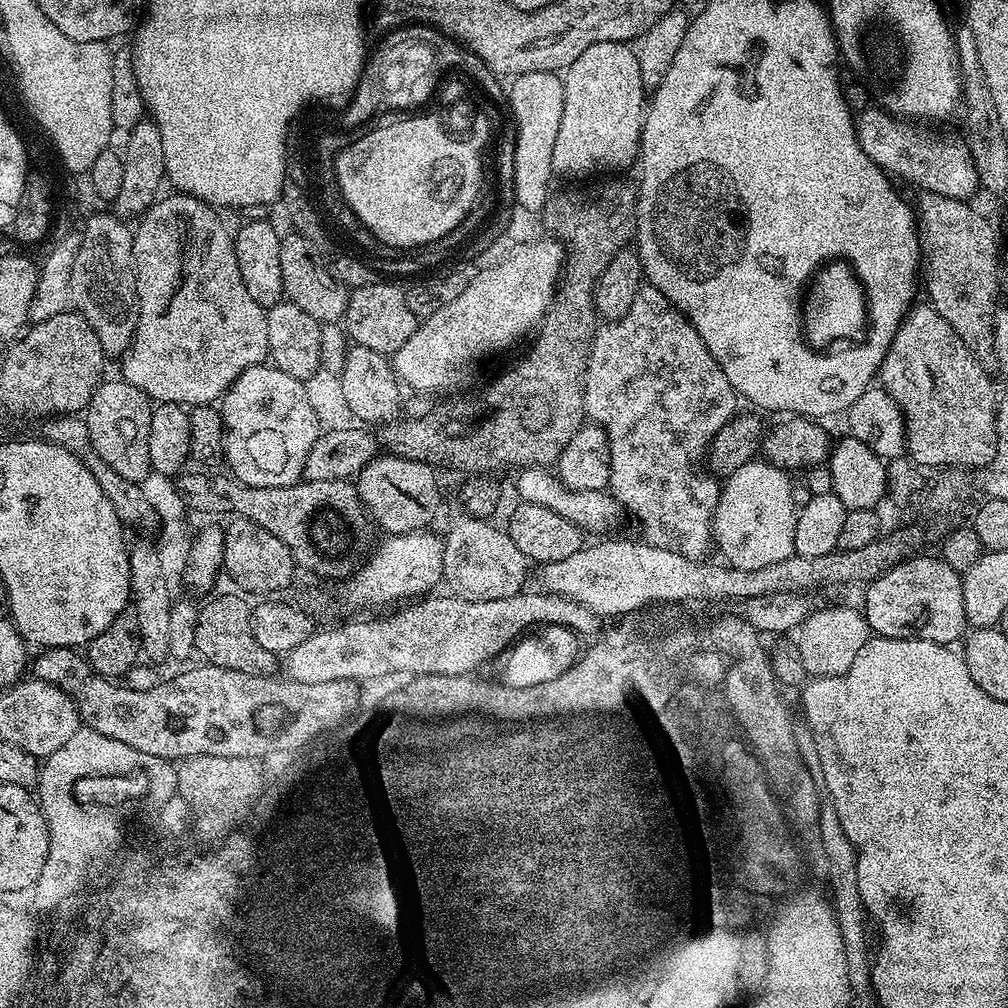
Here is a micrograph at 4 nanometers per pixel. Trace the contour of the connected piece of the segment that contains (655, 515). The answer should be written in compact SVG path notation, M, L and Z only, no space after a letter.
M641 286L634 298L634 302L630 306L630 310L626 310L624 317L621 320L605 323L597 331L592 343L592 349L590 350L588 365L586 366L584 415L591 423L599 426L604 432L604 437L608 440L606 449L606 457L608 456L607 491L612 494L625 513L629 512L640 523L640 528L644 531L642 536L645 541L656 547L664 547L671 551L676 551L687 559L703 561L709 555L707 554L708 547L711 549L714 544L712 519L715 516L715 508L718 506L722 484L715 475L712 475L711 472L703 467L700 467L701 469L696 468L696 463L699 460L701 463L705 459L712 439L722 429L722 426L726 426L728 420L737 414L736 400L738 401L738 393L730 386L726 374L722 374L722 366L718 366L714 354L710 354L710 350L706 350L706 342L702 342L698 330L694 330L692 323L657 288Z

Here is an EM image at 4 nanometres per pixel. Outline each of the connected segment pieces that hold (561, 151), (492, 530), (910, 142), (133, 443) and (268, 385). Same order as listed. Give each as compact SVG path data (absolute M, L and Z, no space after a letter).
M602 42L601 44L595 44L594 46L589 46L586 50L582 50L582 54L578 54L578 62L574 62L566 70L566 75L563 77L564 82L564 105L562 106L562 122L558 126L558 139L554 141L554 158L552 159L552 170L557 177L560 176L584 176L587 172L608 172L604 174L612 174L615 168L628 168L637 163L638 157L640 155L640 135L644 129L644 118L646 115L646 90L642 86L642 70L638 70L638 58L636 57L635 47L629 46L627 43L619 44L618 42Z
M466 516L458 519L443 537L443 583L447 584L447 591L459 600L464 601L497 601L519 595L525 589L526 576L530 562L514 539L505 529L496 528L492 522L481 517Z
M879 106L857 111L854 119L856 137L868 157L893 177L901 176L906 183L913 184L916 190L942 194L946 198L968 202L981 187L978 170L963 139L955 140L952 136L923 132L920 129L923 127L903 118L897 118Z
M122 378L105 379L94 390L82 419L90 434L92 448L117 474L122 474L130 482L140 484L152 472L150 462L150 418L153 401L147 394L138 390L138 386L130 386Z
M270 364L247 368L238 379L228 387L219 401L220 416L224 420L223 459L228 459L231 475L246 486L255 488L281 488L297 483L304 471L304 463L311 447L322 433L320 416L308 397L305 381L291 378Z

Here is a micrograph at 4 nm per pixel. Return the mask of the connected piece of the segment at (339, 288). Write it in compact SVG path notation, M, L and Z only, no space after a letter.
M295 231L281 235L280 257L282 258L282 282L287 303L306 310L310 318L319 320L321 324L334 324L343 321L344 311L348 305L349 289L336 280L329 272L325 257L310 243L306 237Z

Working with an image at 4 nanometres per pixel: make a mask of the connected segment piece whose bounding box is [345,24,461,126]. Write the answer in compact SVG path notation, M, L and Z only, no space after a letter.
M411 25L411 26L405 26L399 29L396 29L392 33L387 33L383 37L384 42L377 48L376 52L372 55L372 53L369 55L369 58L365 61L365 65L363 68L363 72L360 75L359 82L356 83L356 88L352 95L349 97L349 100L346 104L346 115L345 115L345 123L346 126L356 126L366 123L369 123L371 120L370 118L376 114L384 114L386 112L396 112L392 114L398 114L401 112L408 112L417 108L414 108L416 106L422 105L434 92L436 86L439 87L439 84L441 83L441 76L442 74L447 70L447 68L452 67L454 64L458 63L460 60L460 46L457 44L457 42L449 39L448 36L445 36L444 33L437 31L436 29L427 27L425 25Z

